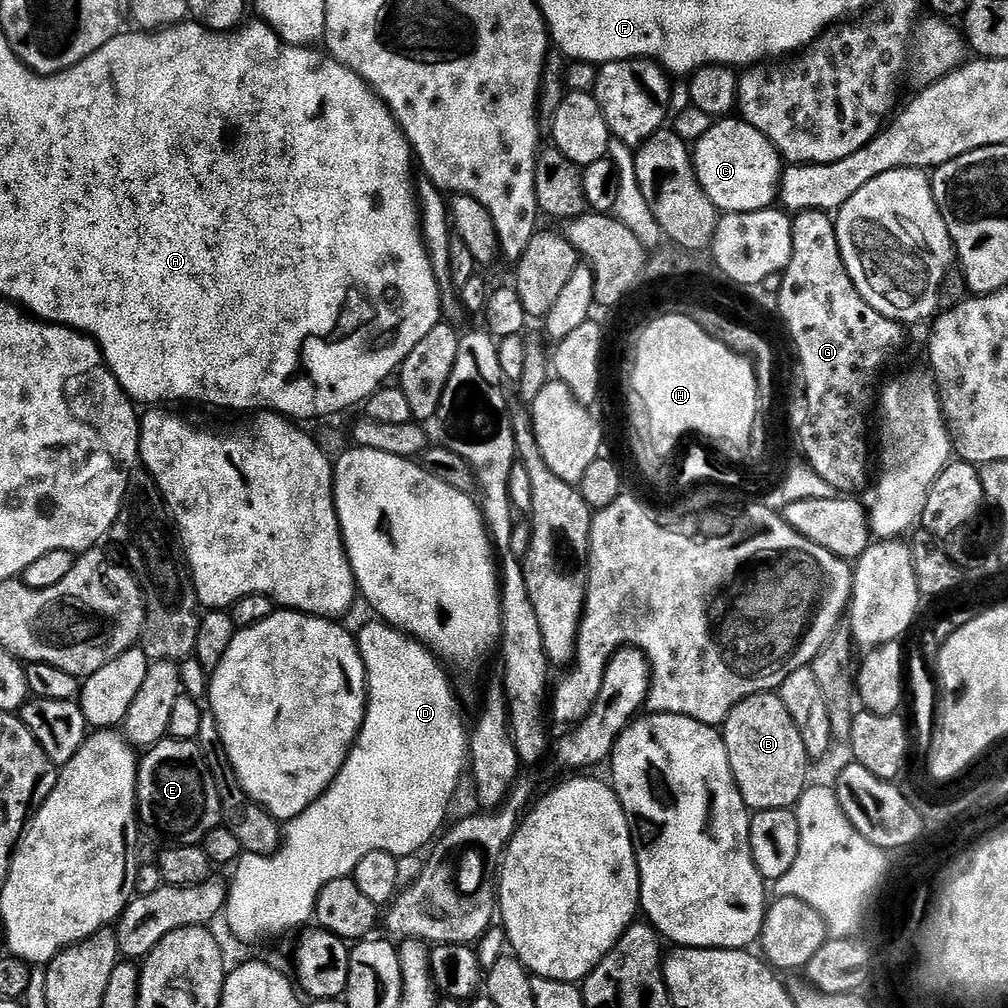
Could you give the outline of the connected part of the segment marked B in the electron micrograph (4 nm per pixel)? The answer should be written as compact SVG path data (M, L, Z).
M777 693L751 695L740 702L724 720L721 736L726 742L727 757L730 758L736 785L749 811L757 813L772 809L793 809L805 797L810 784L810 761L806 754L806 746L793 715Z

